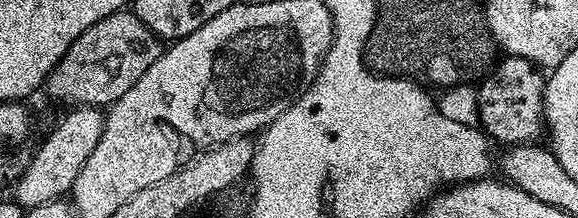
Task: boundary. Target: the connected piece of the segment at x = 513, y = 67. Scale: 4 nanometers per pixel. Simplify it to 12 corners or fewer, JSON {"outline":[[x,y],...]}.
{"outline":[[515,55],[477,84],[495,144],[544,131],[543,72]]}

